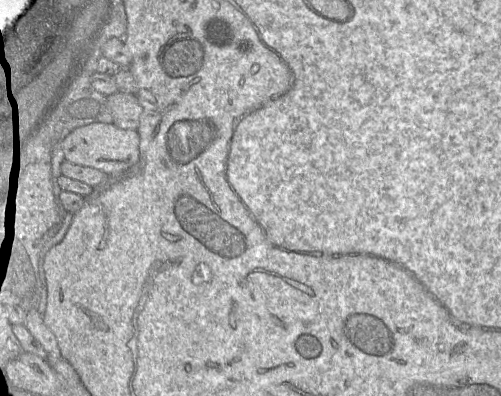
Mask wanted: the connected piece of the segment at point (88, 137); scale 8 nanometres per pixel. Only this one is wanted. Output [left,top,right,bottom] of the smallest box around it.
[62,122,139,175]

